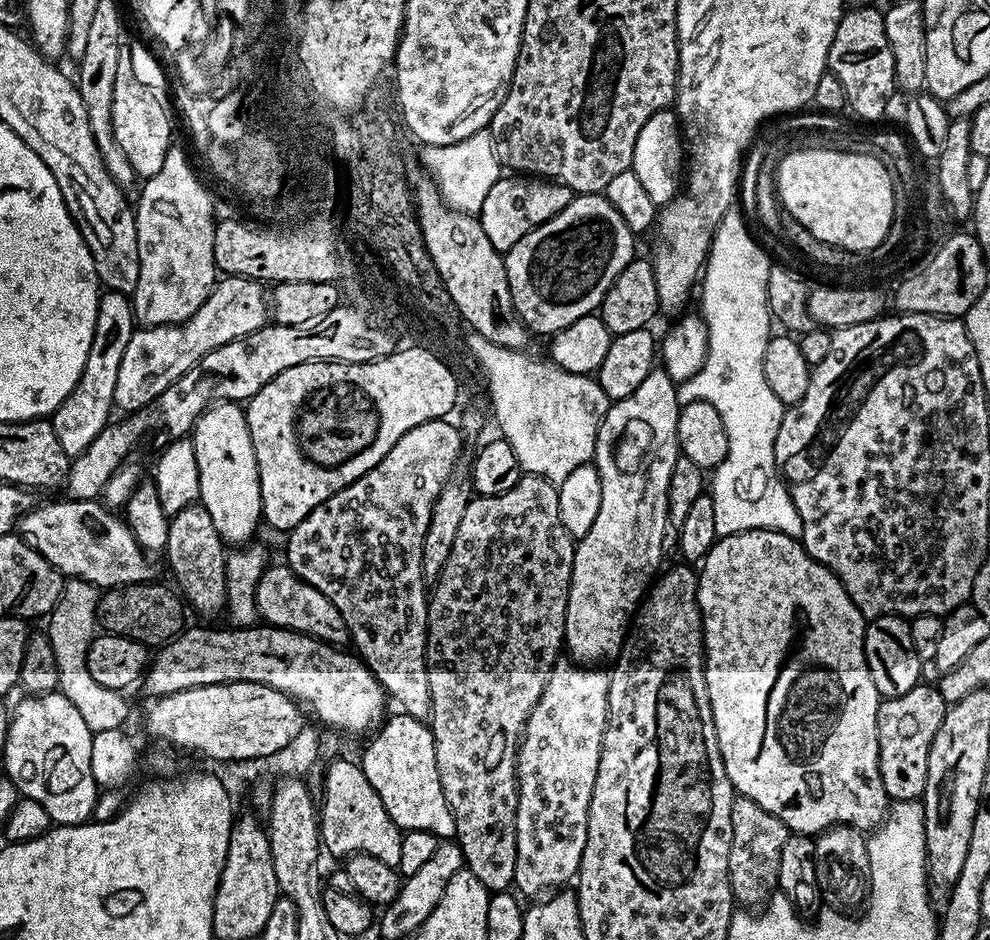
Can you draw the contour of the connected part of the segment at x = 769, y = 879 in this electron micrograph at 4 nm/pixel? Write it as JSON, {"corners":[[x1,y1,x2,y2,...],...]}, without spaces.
{"corners":[[737,795,730,810,732,841,730,842,730,886,732,898,737,905,756,910,767,905,778,888,778,862,782,862,782,846,790,835,785,824,770,810,762,810,758,802]]}

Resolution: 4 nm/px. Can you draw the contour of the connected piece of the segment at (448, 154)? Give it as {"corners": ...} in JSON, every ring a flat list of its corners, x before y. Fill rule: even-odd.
{"corners":[[491,131,475,132,462,142,437,148,428,146,423,151,433,174,436,175,435,183,446,197,447,203,458,212,479,213,482,202,486,202,486,194,490,194,490,186,494,186,494,182,502,175,502,165,497,160,492,145]]}

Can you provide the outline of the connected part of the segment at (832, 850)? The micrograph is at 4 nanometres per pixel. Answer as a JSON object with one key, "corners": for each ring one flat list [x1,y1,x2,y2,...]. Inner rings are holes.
{"corners":[[834,824,819,833,815,841,814,858,823,903,833,912,859,913,865,907,870,891,870,858,865,833,849,824]]}

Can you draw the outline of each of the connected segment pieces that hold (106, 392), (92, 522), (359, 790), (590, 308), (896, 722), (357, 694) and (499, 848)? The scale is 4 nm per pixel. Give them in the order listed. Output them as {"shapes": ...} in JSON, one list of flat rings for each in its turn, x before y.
{"shapes":[[[108,290,101,295,90,354,86,354,86,366,82,366,82,374,74,390,66,394,50,417,54,434,58,434,58,443,70,458,82,454,82,450,86,450,86,446,90,446,90,442,94,442,94,438,98,438,98,434,102,434,110,422,111,416,108,415,114,412,114,385,118,379,118,366,122,363,122,354,137,324,132,301,125,293]],[[97,499,64,500,33,507,20,517,16,527,20,538,38,550,62,576,90,581,100,590,147,583,155,577,147,553,138,546,121,517]],[[333,759,324,773,324,794,318,808,323,847,327,855,329,852,332,856,347,858,361,852,395,866,398,854,402,854,402,830,392,821,390,814,386,814,386,806,382,806,378,790,370,786,370,778,366,778,363,767,357,761,355,764,344,759]],[[603,194,573,195,572,201,558,214,554,214,554,218,550,218,546,222,542,222,542,226,530,230,530,234,526,234,526,238,522,238,518,241,504,256,504,269,508,275,508,285,510,286,510,294,512,295,512,306,516,315,524,321,524,327,531,330,533,333,548,332,547,334,555,334,558,330,570,326,570,322,578,322,578,318,593,315,593,313,599,309,602,301,604,301,604,296,610,290,610,286,618,278,618,274,622,274,624,267,634,259,635,252,632,251,636,248,636,240,637,237,630,230,630,226,626,226,622,214,618,214,618,210,614,210,614,206,609,202,607,196]],[[921,682,915,684,906,694,889,696,881,699,878,710,878,766,882,774,882,786,886,790,889,801,920,800,926,790,926,770,930,766,930,746,934,742,934,734,938,734,938,726,942,726,942,718,948,713,950,705,944,701,939,687,935,683]],[[227,626,228,628,192,628,180,633,175,640,170,644,164,645,151,657,148,671,142,677,142,685,149,693,149,697,155,698,158,696,169,696,178,690,190,690,194,686,210,686,211,684,229,684,230,682,238,682,245,680,246,682,258,682,265,684,271,688,276,688,279,692,285,692,286,695,292,697,293,700,299,702,309,713,312,712,321,720,322,723,328,724,329,729,339,730,341,733,349,734,348,732,368,732,371,733,385,719,386,711,384,712,384,700,386,704,386,693,384,687,377,682,376,676,371,672,359,655,353,654,351,651,345,650,340,646,333,646,323,643,313,638,313,636,305,636,303,632,292,632,288,628,273,628,271,626]],[[521,475,518,486,514,490,506,490,506,494,493,496,473,495,466,506,466,514,462,514,462,523,458,526,458,535,454,538,454,547,450,550,450,558,442,568,440,579,435,581,428,602,428,677,430,678,430,698,432,699,432,715,430,727,434,738,434,758,438,762,438,778,442,782,442,794,446,798,448,808,456,823,455,842,464,855,464,868,486,886,488,893,507,892,516,883,514,870,518,866,518,838,516,837,516,811,518,810,518,786,516,785,516,750,520,747,520,738,524,734,524,724,530,718,538,698,542,698,542,690,546,690,546,682,552,673,552,667,558,663,564,648,564,623,566,622,566,606,568,591,574,570,574,554,576,544,574,538,562,526,562,514,558,514,558,498,560,490,541,476]]]}

